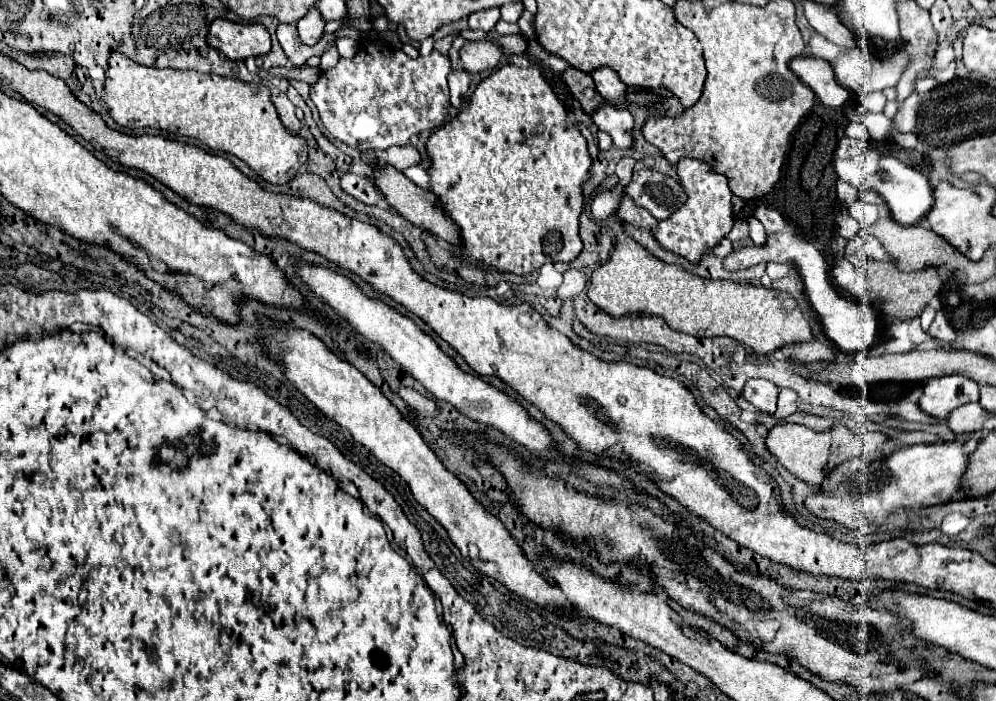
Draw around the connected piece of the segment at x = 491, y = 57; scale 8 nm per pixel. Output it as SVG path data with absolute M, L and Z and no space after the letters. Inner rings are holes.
M479 40L479 42L467 42L459 50L459 60L461 60L461 64L463 64L461 68L465 72L483 72L487 68L495 68L501 54L503 52L495 42Z

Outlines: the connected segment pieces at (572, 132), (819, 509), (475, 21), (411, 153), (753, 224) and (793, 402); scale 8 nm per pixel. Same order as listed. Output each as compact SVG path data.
M507 64L499 70L495 70L489 78L485 78L475 92L469 98L469 106L459 112L459 116L453 122L445 122L439 126L427 140L425 150L431 158L431 168L429 178L431 178L431 192L437 196L437 206L459 226L461 232L461 246L457 252L463 262L477 264L483 270L495 270L495 272L513 272L513 274L531 274L533 270L539 270L547 262L571 262L579 256L583 244L579 240L579 214L583 208L583 194L581 194L581 184L589 178L589 168L591 168L591 156L587 152L587 142L581 136L581 132L565 122L567 110L551 90L551 86L545 82L541 70L537 66L529 68L517 68L513 64Z
M939 442L939 444L915 444L915 446L897 446L889 456L883 456L879 460L865 462L861 456L851 458L835 466L823 480L823 484L815 490L815 494L805 498L805 508L815 514L817 518L835 520L843 524L849 530L857 530L863 526L863 518L869 524L881 526L889 514L893 514L899 508L925 508L925 506L937 506L947 504L955 498L959 492L959 480L967 468L969 456L963 454L959 442Z
M491 8L491 10L483 10L483 12L473 12L469 16L469 28L471 30L477 28L477 30L489 32L489 30L495 28L495 24L499 22L499 18L501 18L499 8Z
M397 146L397 148L387 148L387 150L377 150L375 156L377 156L377 160L387 162L397 170L405 170L407 166L421 162L421 156L413 146Z
M751 218L749 220L749 228L751 228L751 240L753 240L753 244L755 246L763 246L767 234L765 234L765 228L759 224L759 220L757 218Z
M783 388L783 390L779 392L777 410L775 410L773 416L775 416L777 420L783 420L783 418L787 418L787 416L791 416L791 414L795 414L795 412L797 412L797 396L795 396L795 392Z

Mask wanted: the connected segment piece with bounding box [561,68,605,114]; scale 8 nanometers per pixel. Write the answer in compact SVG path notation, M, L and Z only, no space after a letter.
M567 68L561 78L565 80L565 84L569 86L573 98L577 98L581 102L581 108L585 114L591 114L595 108L605 106L599 104L599 96L595 96L595 86L593 86L593 78L581 70L575 68Z

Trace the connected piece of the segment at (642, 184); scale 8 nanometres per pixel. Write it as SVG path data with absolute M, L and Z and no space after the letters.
M651 168L635 170L631 182L625 186L625 194L637 206L647 208L657 220L665 220L687 200L675 178Z

